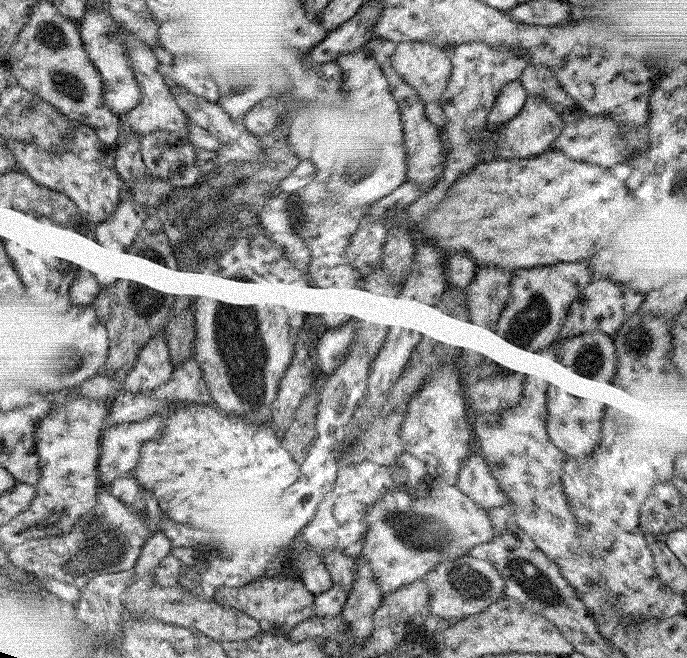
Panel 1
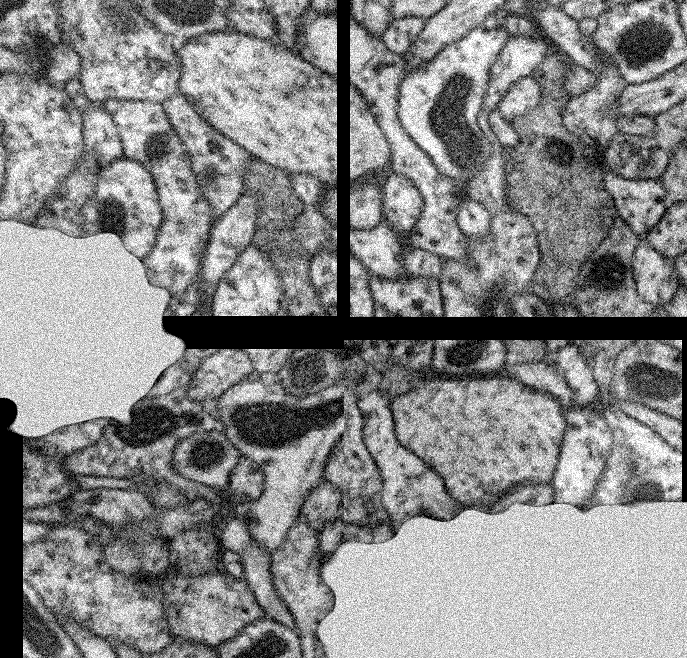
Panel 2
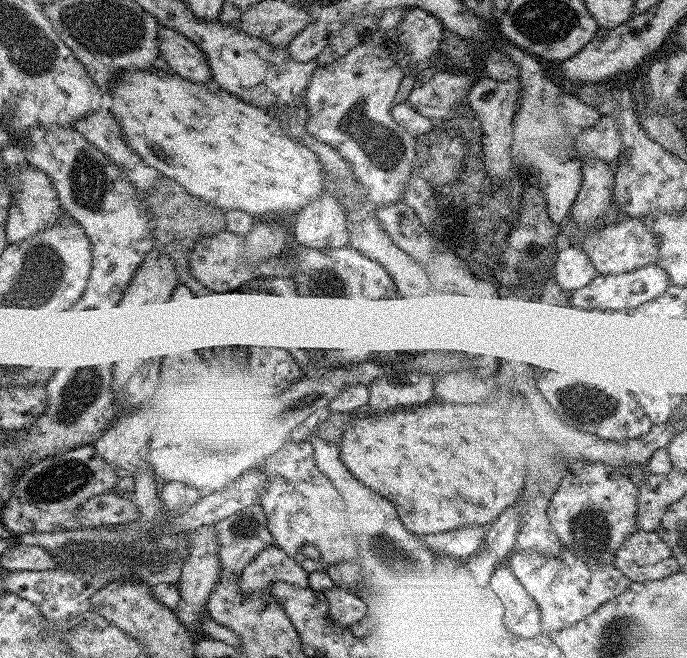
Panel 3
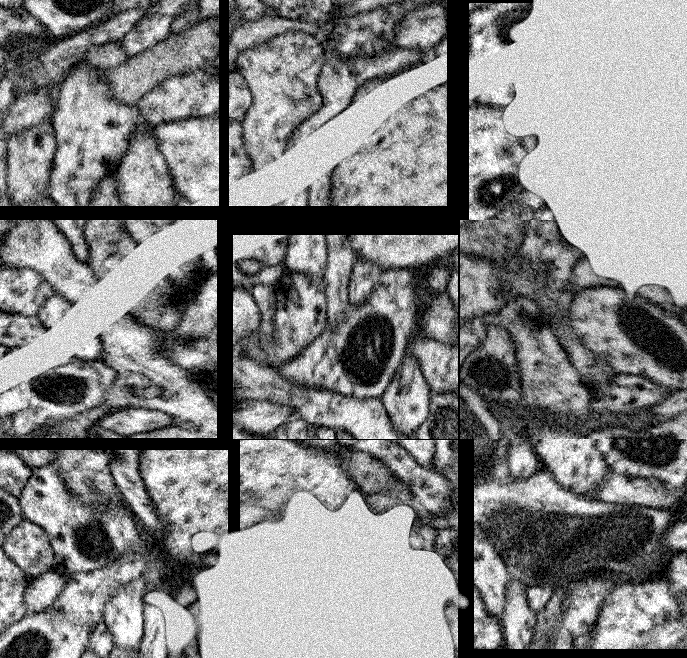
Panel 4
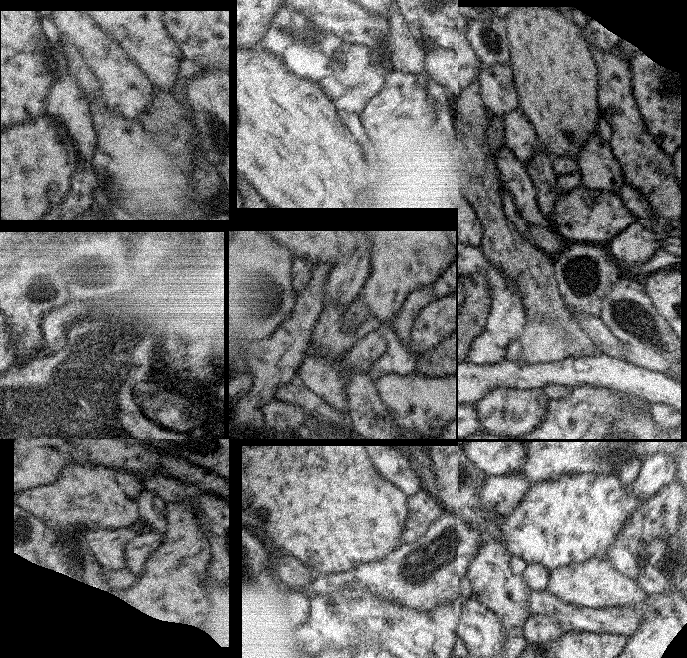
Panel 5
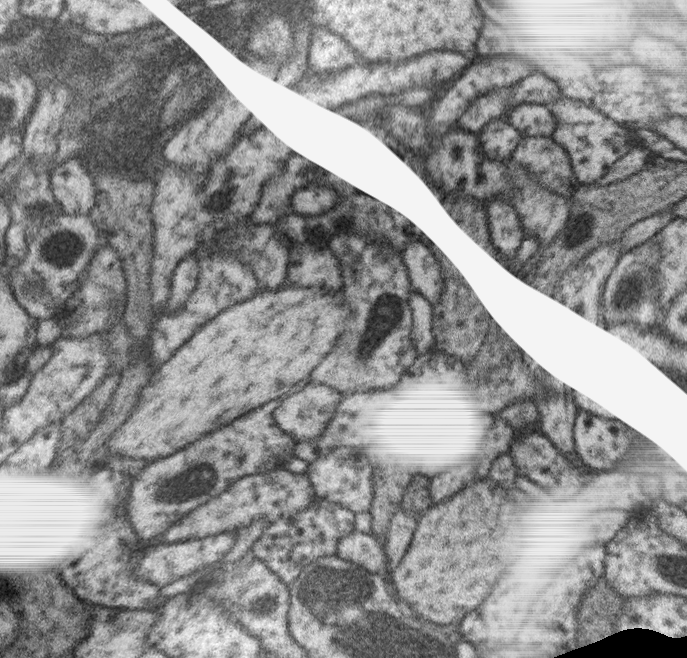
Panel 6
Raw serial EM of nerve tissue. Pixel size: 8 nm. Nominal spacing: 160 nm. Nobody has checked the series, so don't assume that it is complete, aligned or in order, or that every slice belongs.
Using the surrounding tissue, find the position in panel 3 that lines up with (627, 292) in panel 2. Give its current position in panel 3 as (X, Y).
(559, 276)

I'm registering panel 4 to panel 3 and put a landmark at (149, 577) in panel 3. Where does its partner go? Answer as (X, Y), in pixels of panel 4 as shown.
(547, 572)

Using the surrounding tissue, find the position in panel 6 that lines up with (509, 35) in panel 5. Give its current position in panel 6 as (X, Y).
(397, 576)

